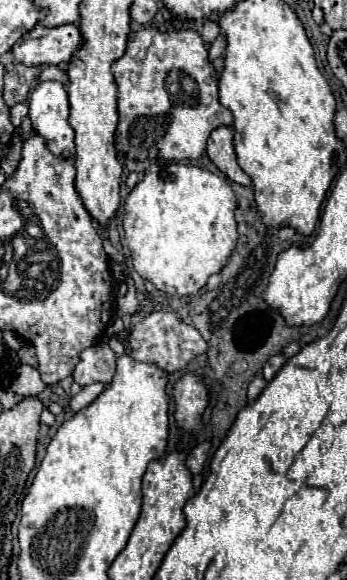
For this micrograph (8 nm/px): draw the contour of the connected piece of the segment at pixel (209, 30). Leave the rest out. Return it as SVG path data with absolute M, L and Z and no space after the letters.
M209 20L209 22L205 22L205 26L203 26L203 30L201 30L201 36L203 36L207 42L213 42L219 32L221 32L219 24L217 24L215 20Z

